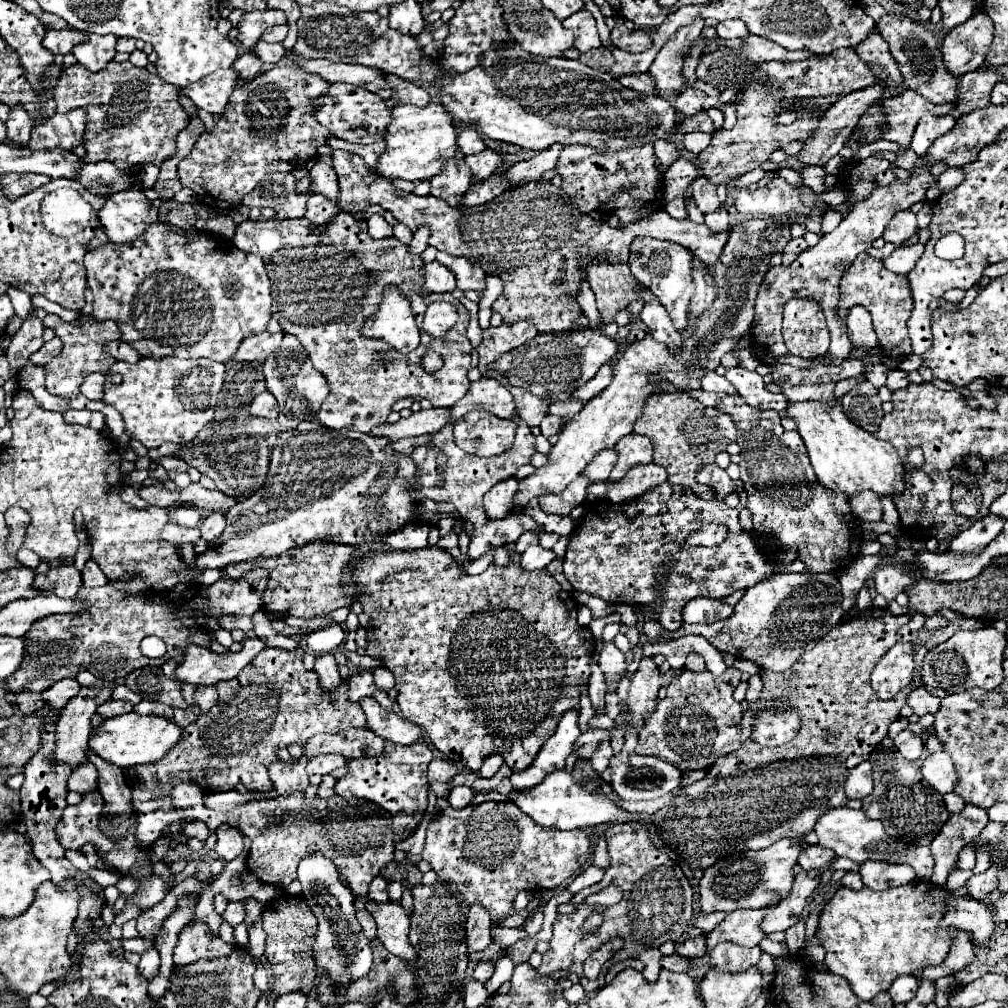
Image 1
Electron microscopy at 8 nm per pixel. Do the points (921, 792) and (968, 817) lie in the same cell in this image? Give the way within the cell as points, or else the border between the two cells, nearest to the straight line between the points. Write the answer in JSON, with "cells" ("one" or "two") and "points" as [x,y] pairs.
{"cells":"two","points":[[930,846],[932,844],[932,841],[934,841],[935,836],[942,830],[942,827],[944,827],[946,821],[950,818],[951,814]]}

